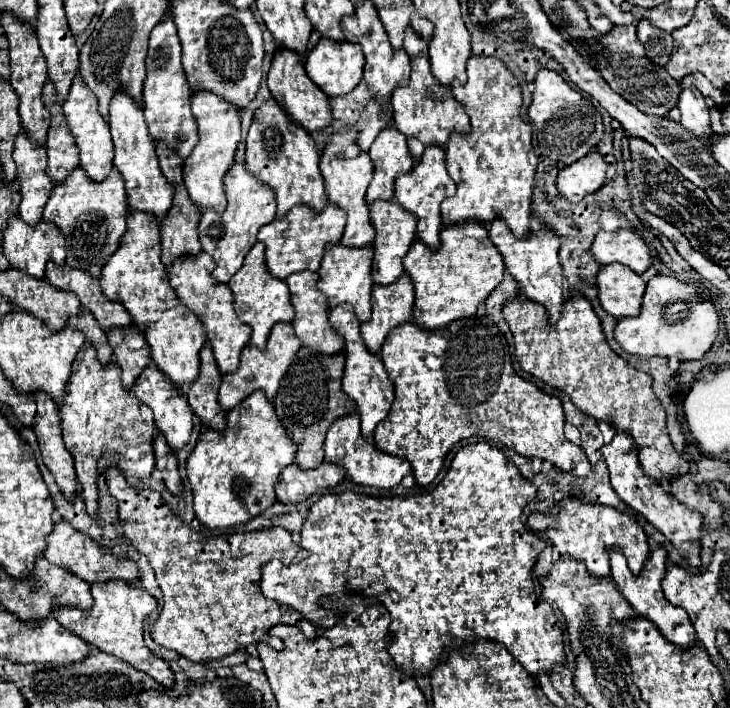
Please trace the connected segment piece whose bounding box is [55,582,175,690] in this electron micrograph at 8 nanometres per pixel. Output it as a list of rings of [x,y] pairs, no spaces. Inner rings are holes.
[[[105,582],[103,586],[91,586],[91,594],[95,600],[91,610],[55,610],[57,622],[87,644],[97,646],[99,650],[123,662],[129,662],[137,670],[143,670],[163,688],[173,688],[175,680],[169,664],[151,654],[151,650],[143,644],[143,620],[157,608],[157,600],[141,586],[127,586],[125,582]]]

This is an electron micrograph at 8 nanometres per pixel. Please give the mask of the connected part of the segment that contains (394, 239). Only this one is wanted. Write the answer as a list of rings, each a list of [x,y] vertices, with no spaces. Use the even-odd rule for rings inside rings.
[[[395,198],[387,200],[387,202],[375,202],[371,208],[371,224],[377,232],[375,242],[373,242],[373,270],[371,270],[371,278],[373,284],[379,286],[387,286],[391,282],[397,282],[399,276],[403,274],[403,256],[409,252],[413,240],[415,240],[415,220],[411,218],[411,214],[407,214],[405,210],[399,210],[399,206],[395,206]]]

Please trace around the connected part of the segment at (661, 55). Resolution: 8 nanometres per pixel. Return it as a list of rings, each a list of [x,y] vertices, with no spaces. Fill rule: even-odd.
[[[639,22],[637,24],[637,38],[645,46],[645,56],[651,62],[655,62],[659,66],[667,66],[671,50],[673,50],[671,34],[663,34],[661,30],[651,28],[649,22]]]

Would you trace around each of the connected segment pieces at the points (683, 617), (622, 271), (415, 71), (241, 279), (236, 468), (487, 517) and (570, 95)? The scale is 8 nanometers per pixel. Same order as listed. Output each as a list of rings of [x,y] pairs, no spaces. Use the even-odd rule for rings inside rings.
[[[657,548],[651,552],[651,558],[647,560],[647,566],[643,568],[643,574],[639,576],[633,576],[629,566],[627,566],[627,560],[623,558],[623,554],[619,552],[611,552],[611,578],[617,586],[617,590],[621,592],[621,596],[631,604],[631,608],[635,610],[635,614],[647,618],[649,622],[655,622],[657,630],[663,634],[663,638],[667,638],[671,644],[675,644],[677,648],[683,648],[683,650],[689,650],[693,648],[697,642],[695,638],[695,630],[687,618],[687,612],[683,608],[677,608],[677,606],[671,606],[665,596],[663,596],[663,590],[661,590],[661,582],[665,578],[665,572],[667,572],[667,552],[665,548]]]
[[[607,264],[597,274],[599,302],[615,318],[639,314],[645,282],[633,270],[621,264]]]
[[[407,30],[403,48],[407,50],[411,58],[411,80],[407,86],[395,88],[395,94],[391,96],[393,106],[393,122],[395,128],[407,136],[409,152],[415,160],[415,164],[421,160],[421,154],[427,146],[445,146],[451,134],[469,134],[469,118],[459,102],[455,102],[451,90],[443,90],[435,78],[431,78],[431,68],[427,62],[427,42],[423,42],[413,30]]]
[[[257,242],[249,254],[245,256],[243,266],[239,268],[239,272],[229,280],[229,288],[233,292],[235,298],[235,310],[237,310],[237,318],[241,322],[247,322],[251,326],[251,346],[263,348],[267,342],[267,336],[271,332],[271,328],[277,322],[291,322],[293,318],[293,310],[291,310],[291,302],[289,302],[289,290],[285,282],[275,282],[275,278],[269,278],[267,268],[263,266],[263,244]]]
[[[253,392],[235,410],[227,414],[227,428],[223,432],[207,430],[199,436],[199,442],[191,456],[187,458],[187,480],[193,490],[193,508],[197,520],[209,528],[231,528],[247,524],[251,518],[259,516],[263,510],[275,504],[275,484],[285,466],[295,458],[295,444],[287,438],[283,426],[275,418],[275,410],[263,392]]]
[[[479,442],[479,444],[469,444],[469,446],[463,446],[459,448],[459,452],[455,454],[453,462],[451,462],[451,468],[449,472],[445,474],[445,478],[437,484],[437,488],[425,494],[419,494],[419,496],[409,496],[409,498],[403,498],[403,496],[395,496],[395,498],[371,498],[371,496],[363,496],[363,494],[355,494],[351,490],[347,492],[341,492],[341,494],[325,494],[319,502],[315,502],[311,508],[309,508],[309,516],[307,520],[303,522],[303,530],[301,530],[301,548],[307,550],[307,556],[297,562],[297,564],[291,564],[291,566],[283,566],[279,560],[271,560],[269,564],[263,566],[263,576],[261,576],[261,592],[265,598],[269,600],[275,600],[279,604],[285,604],[289,608],[293,608],[295,612],[299,612],[303,618],[307,618],[311,624],[319,626],[319,628],[331,628],[339,622],[340,617],[335,610],[328,610],[321,607],[319,600],[321,598],[327,598],[327,596],[335,596],[335,594],[363,594],[363,596],[371,596],[371,598],[377,598],[387,610],[389,614],[393,616],[393,624],[391,624],[391,630],[393,630],[393,642],[391,642],[391,648],[389,648],[389,654],[393,656],[397,668],[411,676],[411,678],[417,678],[417,676],[429,676],[433,672],[433,668],[439,664],[439,660],[451,650],[455,648],[453,644],[455,642],[465,642],[469,644],[471,640],[469,638],[483,638],[483,640],[495,640],[499,644],[503,644],[509,654],[513,654],[513,658],[523,664],[523,668],[531,674],[533,682],[537,682],[537,678],[547,672],[551,674],[555,664],[565,664],[565,652],[563,652],[563,636],[561,632],[557,632],[557,618],[553,616],[553,610],[547,602],[539,600],[537,592],[535,592],[535,582],[531,580],[533,578],[533,566],[537,562],[537,556],[543,552],[545,548],[545,542],[537,536],[533,536],[521,516],[523,516],[523,508],[535,500],[535,492],[537,488],[525,480],[521,476],[521,472],[515,468],[515,464],[511,464],[505,454],[487,444],[487,442]]]
[[[539,70],[535,78],[533,100],[527,108],[527,116],[535,128],[541,152],[557,164],[573,164],[583,158],[603,138],[603,122],[597,108],[577,90],[573,90],[557,72]],[[549,122],[549,134],[547,134]]]

